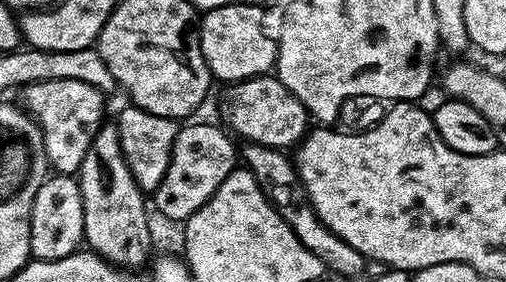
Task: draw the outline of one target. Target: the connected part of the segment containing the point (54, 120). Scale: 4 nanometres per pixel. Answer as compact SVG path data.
M53 80L25 85L20 95L26 99L26 111L42 131L49 167L63 176L74 176L88 152L88 146L92 146L92 138L104 123L102 115L106 112L106 104L102 101L105 100L103 92L96 86L88 86L88 82Z

